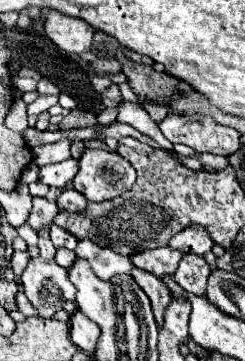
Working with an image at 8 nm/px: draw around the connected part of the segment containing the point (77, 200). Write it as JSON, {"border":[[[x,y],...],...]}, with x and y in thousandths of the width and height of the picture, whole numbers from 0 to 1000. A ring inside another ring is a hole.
{"border":[[[261,526],[237,548],[237,582],[269,582],[269,587],[335,587],[359,565],[359,554],[310,532],[310,526]]]}

